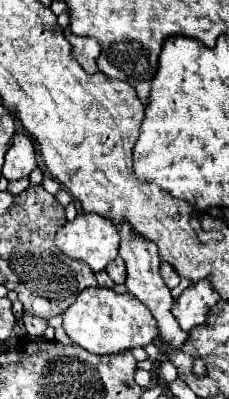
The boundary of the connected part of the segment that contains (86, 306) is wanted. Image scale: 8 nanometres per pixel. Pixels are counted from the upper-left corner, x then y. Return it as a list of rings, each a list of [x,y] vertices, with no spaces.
[[[107,288],[83,290],[75,304],[63,314],[63,328],[73,344],[89,350],[91,354],[121,354],[133,348],[145,348],[157,338],[157,326],[149,308],[137,302],[131,294],[117,294]]]

